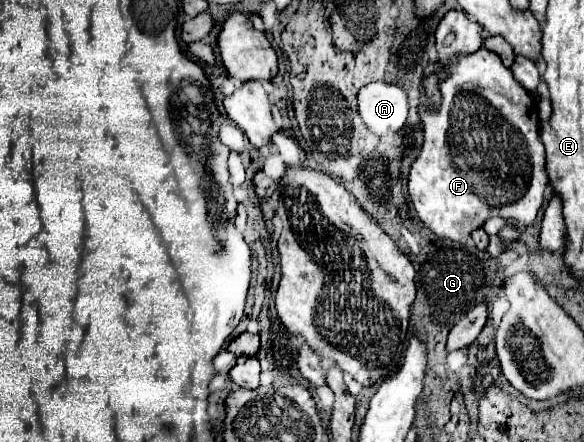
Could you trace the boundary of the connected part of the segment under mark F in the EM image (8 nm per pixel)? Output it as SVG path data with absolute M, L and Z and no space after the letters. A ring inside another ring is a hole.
M484 47L468 57L460 57L452 65L452 73L440 83L442 101L432 109L432 101L424 93L424 77L432 73L436 61L428 63L420 81L420 103L418 115L422 123L422 149L410 165L408 173L408 195L418 213L418 219L438 237L446 237L458 243L466 243L470 233L488 217L506 217L532 225L542 205L542 195L548 189L548 177L544 169L544 145L540 141L540 119L538 107L530 93L514 81L512 71L502 65L496 53Z

